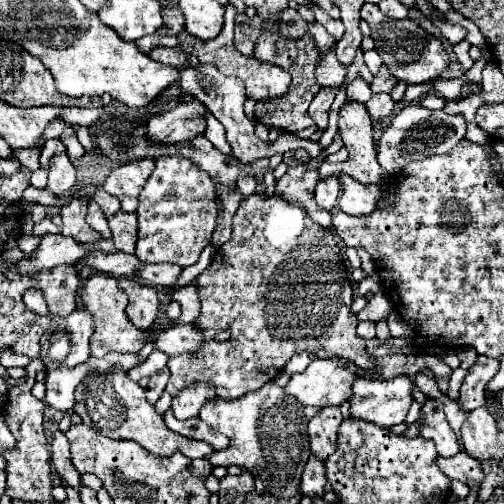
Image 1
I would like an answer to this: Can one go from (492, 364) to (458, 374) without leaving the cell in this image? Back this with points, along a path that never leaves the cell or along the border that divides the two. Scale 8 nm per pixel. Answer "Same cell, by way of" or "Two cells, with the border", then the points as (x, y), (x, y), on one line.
Two cells, with the border (457, 401), (458, 397), (460, 396), (460, 387), (462, 387), (463, 380), (466, 378), (466, 375), (468, 374), (467, 370)

